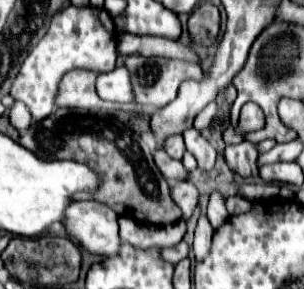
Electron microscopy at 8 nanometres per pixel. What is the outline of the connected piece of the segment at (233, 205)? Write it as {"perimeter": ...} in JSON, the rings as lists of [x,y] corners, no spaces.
{"perimeter":[[[237,195],[229,197],[225,201],[225,205],[227,205],[229,215],[241,215],[241,213],[247,213],[251,209],[251,201],[243,199],[243,197],[237,197]]]}

